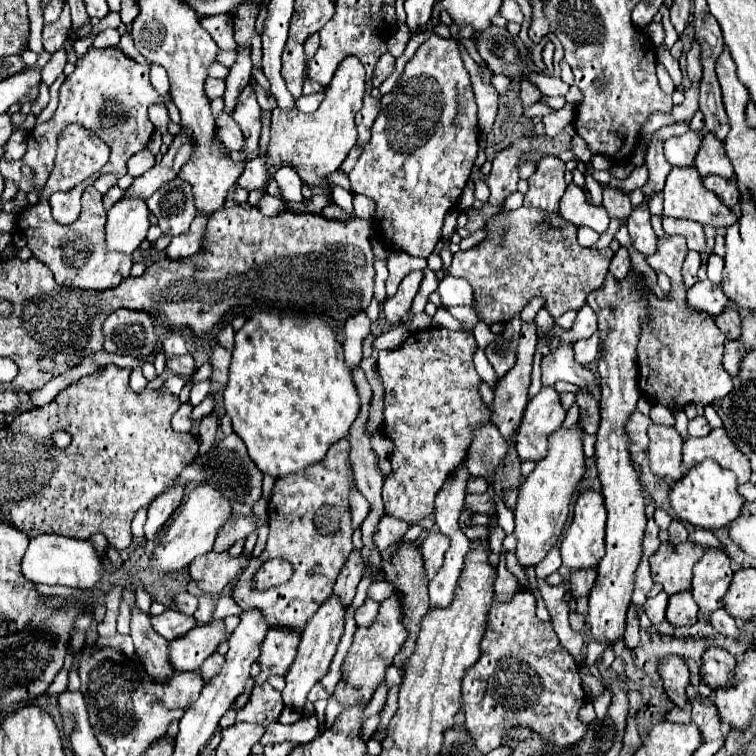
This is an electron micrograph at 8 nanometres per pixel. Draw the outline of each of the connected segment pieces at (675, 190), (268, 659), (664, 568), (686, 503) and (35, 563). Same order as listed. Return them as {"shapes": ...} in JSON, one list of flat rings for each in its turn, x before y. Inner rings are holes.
{"shapes":[[[672,169,666,185,664,185,664,217,674,217,674,219,690,219,698,221,702,225,712,225,712,227,730,227,736,219,738,213,732,213,714,193,704,189,702,177,694,169]],[[270,629,262,643,262,653,258,659,262,673,256,677,256,683,264,683,268,675,286,675,288,667,296,657,298,641,300,641,300,631]],[[684,541,680,545,662,543,650,557,654,583,660,583,668,595,690,591,692,567,702,559,702,553,706,553,706,549,692,541]],[[706,459,690,469,670,491,670,505,680,521,702,529,718,529,730,525,740,517,744,497,738,493,738,483,732,471,720,467,716,461]],[[38,535,30,539,26,555,22,557,22,573,26,579,44,585,64,585,76,589,92,589,100,583,106,565,98,551,94,549,92,541,78,541,72,537,62,535]]]}

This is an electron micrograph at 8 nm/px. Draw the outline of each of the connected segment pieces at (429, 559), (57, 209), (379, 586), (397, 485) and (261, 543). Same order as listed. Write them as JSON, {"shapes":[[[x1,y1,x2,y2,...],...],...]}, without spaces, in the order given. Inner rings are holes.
{"shapes":[[[432,531,424,541,422,541,422,557,424,557,424,567,426,567,426,575,428,579,432,579,438,569,442,567,442,559,444,559,444,553,450,545,450,539,448,537,442,537,442,533,438,531]],[[82,183,78,187,74,187,68,193,52,193,50,195,50,207,52,207,52,215,58,223,68,225,70,221,76,221,80,215,80,197,82,191,88,187,88,183]],[[376,581,368,589,368,597,382,603,386,597,392,595,392,589,394,589,394,583,392,581]],[[430,327,424,331,414,331,410,337,392,351,380,351,378,373,384,383,384,435,396,445,390,457,392,475,386,477,382,487,382,497,386,513,408,521,410,525,422,521,434,511,434,497,450,473,464,461,474,431,490,423,490,409,482,403,478,387,482,383,474,369,472,355,476,351,476,341,470,331,450,331,444,327]],[[262,525,262,527,258,527,257,529,258,539,252,551,252,555,254,555,254,557,256,557,256,555,261,555,261,553,263,552,267,542,268,534,269,534,268,525]]]}

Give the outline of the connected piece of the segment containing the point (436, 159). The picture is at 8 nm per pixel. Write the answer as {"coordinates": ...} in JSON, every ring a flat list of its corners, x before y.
{"coordinates":[[430,35,416,55,406,63,396,87,380,99,382,111,372,125,372,139,364,147,356,167,350,171,350,185,354,193,362,193,376,203,374,227,378,237,392,249,410,255,428,257,442,235,444,215,458,203,478,155,478,121,476,103,470,85,470,75,464,69,456,39,442,39]]}

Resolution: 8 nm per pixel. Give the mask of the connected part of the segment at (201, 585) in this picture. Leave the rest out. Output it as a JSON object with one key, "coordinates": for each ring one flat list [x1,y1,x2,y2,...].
{"coordinates":[[228,551,222,553,206,553,202,557,196,557,190,563,190,577,196,581,198,589,204,593,220,593,226,585,230,585,242,567,246,565,246,559,236,559]]}

